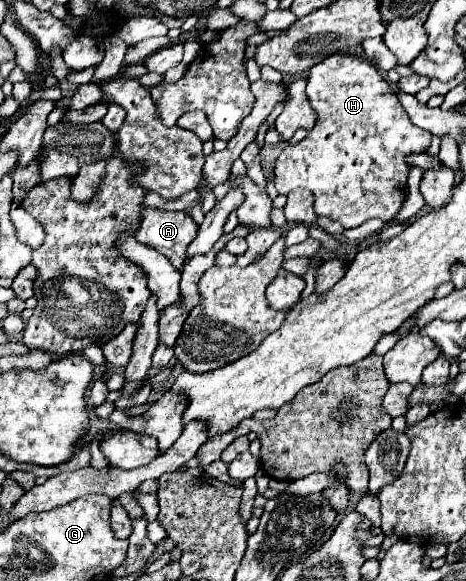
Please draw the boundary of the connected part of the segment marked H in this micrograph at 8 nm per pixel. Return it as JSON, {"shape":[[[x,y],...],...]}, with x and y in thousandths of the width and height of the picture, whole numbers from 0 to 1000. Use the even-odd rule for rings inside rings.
{"shape":[[[708,95],[708,102],[674,112],[661,122],[657,164],[678,191],[678,212],[644,246],[618,250],[601,263],[588,291],[588,318],[597,332],[614,336],[618,325],[635,322],[665,325],[674,332],[678,370],[704,373],[734,387],[777,387],[790,373],[815,373],[824,384],[841,380],[876,339],[871,308],[880,284],[871,281],[871,270],[910,263],[923,253],[927,229],[880,208],[815,122],[794,105],[773,98]]]}

